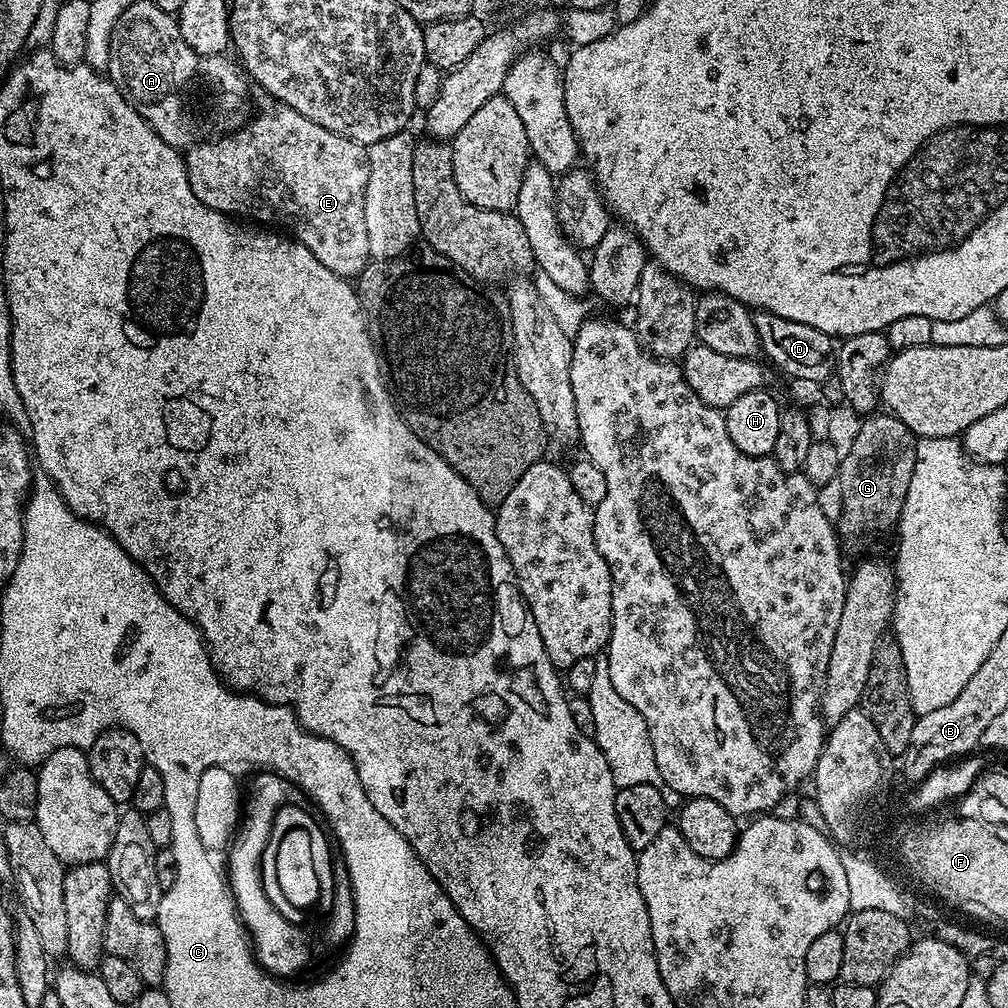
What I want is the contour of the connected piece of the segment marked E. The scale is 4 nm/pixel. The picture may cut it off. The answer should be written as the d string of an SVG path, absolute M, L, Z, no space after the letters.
M277 103L272 107L276 108L258 113L245 128L237 127L231 134L197 142L187 149L184 165L190 186L196 197L215 212L283 230L306 246L326 270L336 276L355 278L370 263L364 217L364 191L366 182L370 182L368 149L350 138L342 138L342 134L326 130L326 126L318 126L318 122L310 122L310 118L290 106Z

